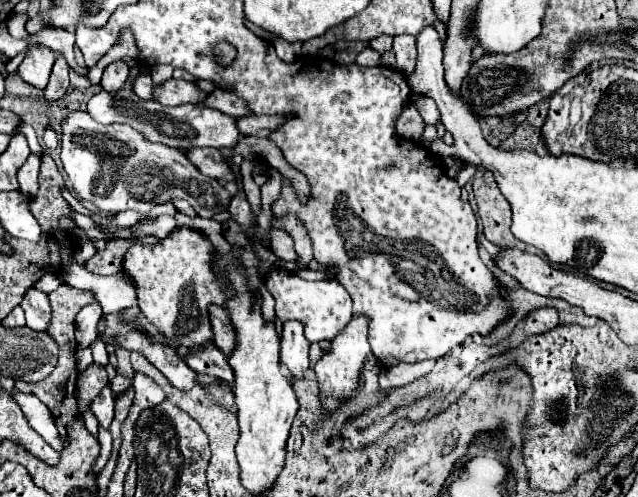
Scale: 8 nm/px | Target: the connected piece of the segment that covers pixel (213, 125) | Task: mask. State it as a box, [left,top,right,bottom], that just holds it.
[87,67,239,147]

